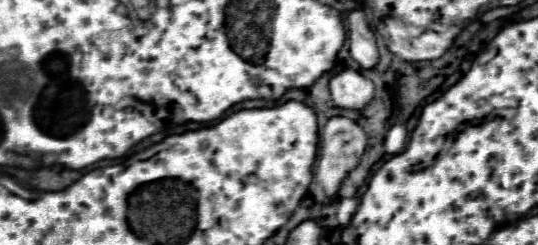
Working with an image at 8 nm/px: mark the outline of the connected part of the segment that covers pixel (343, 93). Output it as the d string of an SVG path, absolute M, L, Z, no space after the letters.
M351 68L333 76L329 88L333 104L347 110L363 110L373 98L373 82Z

